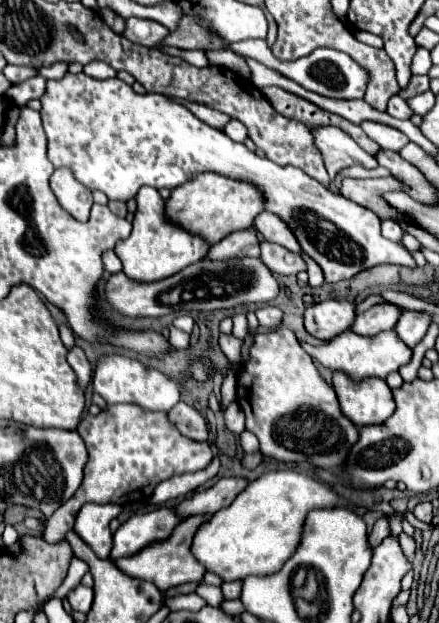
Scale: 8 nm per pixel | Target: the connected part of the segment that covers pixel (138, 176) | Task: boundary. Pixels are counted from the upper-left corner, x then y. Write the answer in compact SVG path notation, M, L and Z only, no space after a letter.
M67 72L61 80L47 82L47 92L41 96L41 104L41 120L49 142L49 160L53 162L53 166L71 168L77 180L81 180L81 184L85 184L91 190L105 192L109 200L127 202L137 196L141 186L173 190L201 172L217 172L223 176L233 176L235 180L249 180L263 192L265 210L281 216L289 224L289 228L293 228L293 234L297 236L303 252L321 266L327 284L353 278L357 272L373 268L377 264L415 266L415 260L403 244L385 240L381 236L381 220L375 212L361 208L351 200L345 200L345 196L341 194L333 194L299 168L279 166L273 164L269 158L261 158L255 152L249 152L243 144L233 142L227 134L205 124L187 108L169 102L167 96L139 96L129 84L125 84L119 78L95 80L83 72Z

